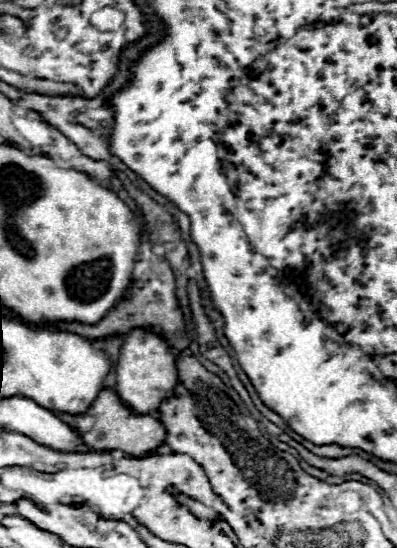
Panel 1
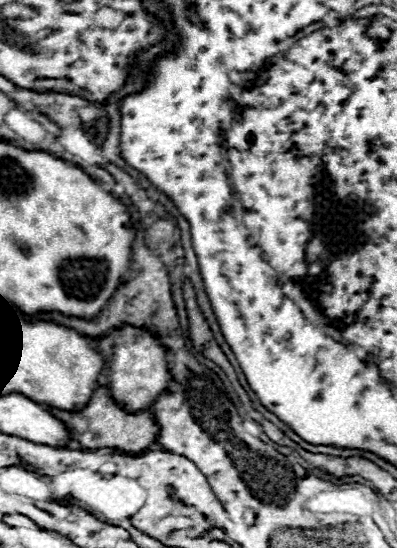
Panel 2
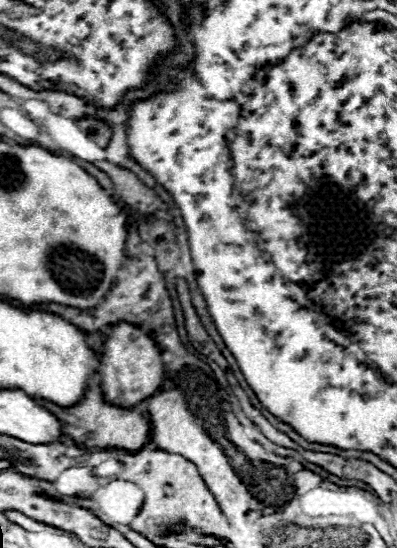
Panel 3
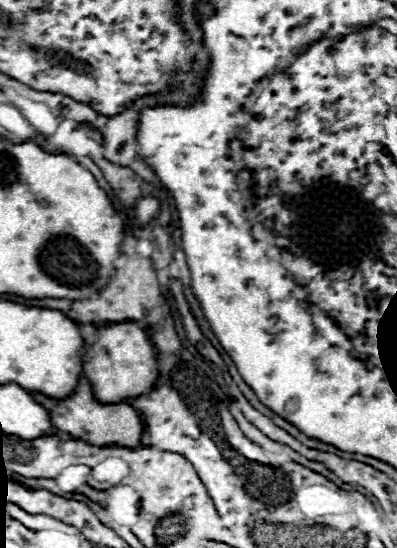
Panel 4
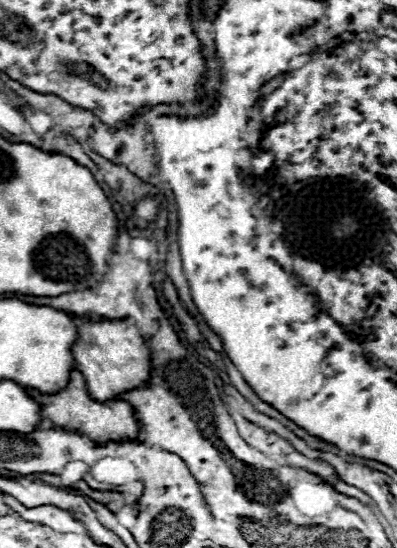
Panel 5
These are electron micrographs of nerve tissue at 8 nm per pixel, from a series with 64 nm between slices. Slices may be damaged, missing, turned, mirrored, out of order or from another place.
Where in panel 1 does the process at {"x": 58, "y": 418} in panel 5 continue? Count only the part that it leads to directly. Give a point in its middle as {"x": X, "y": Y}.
{"x": 108, "y": 425}

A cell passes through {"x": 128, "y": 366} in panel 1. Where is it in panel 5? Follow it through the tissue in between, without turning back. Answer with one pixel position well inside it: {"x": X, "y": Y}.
{"x": 112, "y": 354}

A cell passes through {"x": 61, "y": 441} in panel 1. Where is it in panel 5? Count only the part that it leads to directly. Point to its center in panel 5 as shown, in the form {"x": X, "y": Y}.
{"x": 4, "y": 406}

